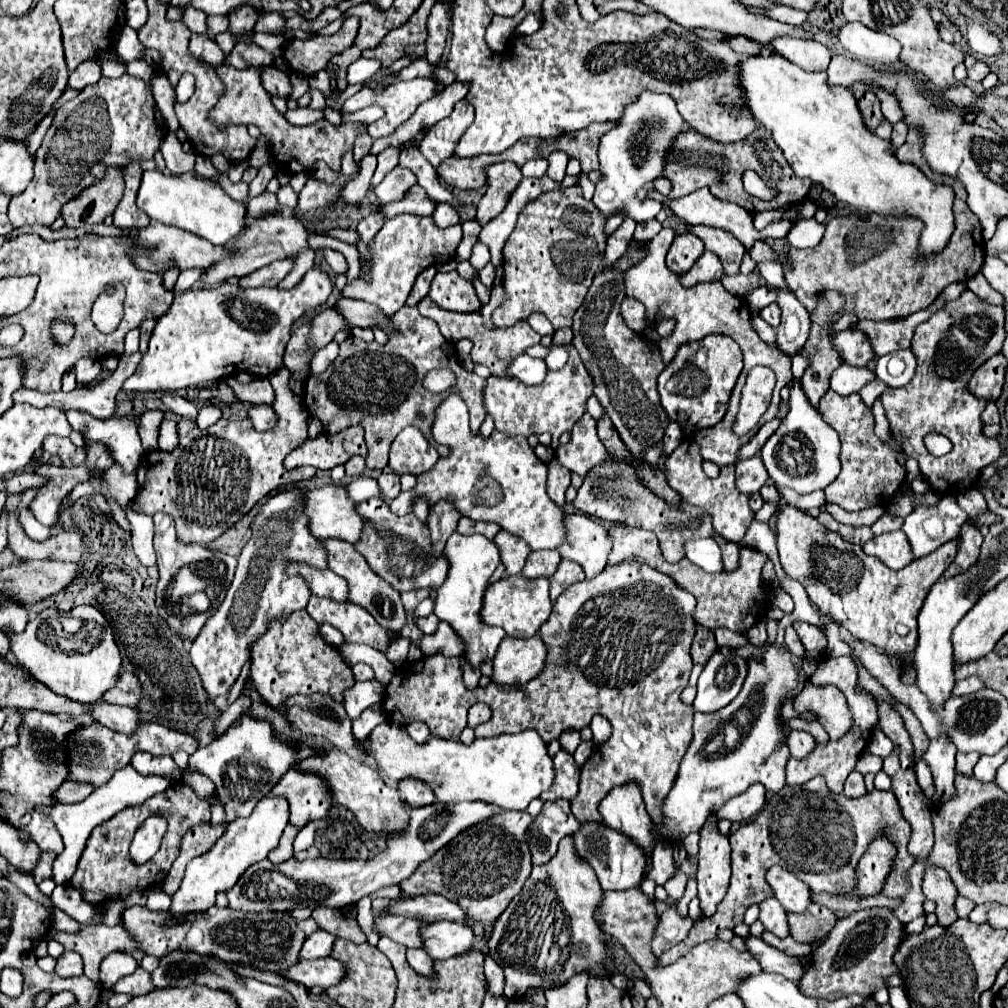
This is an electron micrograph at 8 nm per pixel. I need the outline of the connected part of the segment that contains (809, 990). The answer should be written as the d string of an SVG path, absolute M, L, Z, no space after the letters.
M889 908L845 912L837 918L831 934L815 948L809 970L799 982L799 988L803 994L827 1000L851 994L871 996L877 990L885 988L885 980L891 974L899 972L893 962L893 954L897 952L901 938L905 938L905 928Z

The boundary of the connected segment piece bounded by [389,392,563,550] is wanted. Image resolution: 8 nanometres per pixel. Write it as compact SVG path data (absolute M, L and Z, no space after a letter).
M451 392L447 398L439 402L435 408L435 422L433 422L433 438L439 444L451 446L451 456L441 458L429 472L417 476L417 486L409 492L401 492L391 504L391 512L411 512L411 500L415 496L427 496L429 504L433 506L437 500L447 498L453 500L457 510L471 518L471 520L485 520L485 522L497 522L503 530L523 538L531 550L541 548L553 548L561 546L561 522L563 522L563 510L547 496L547 464L541 462L535 454L535 450L527 444L525 436L505 436L497 430L493 430L489 440L481 440L479 434L473 434L469 430L469 412L465 406L465 400Z

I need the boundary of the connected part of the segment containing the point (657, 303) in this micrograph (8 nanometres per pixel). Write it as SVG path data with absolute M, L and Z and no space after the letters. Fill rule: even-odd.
M663 228L659 232L659 236L655 236L651 240L651 250L649 250L647 258L643 262L639 262L637 266L633 266L633 270L629 270L627 276L625 276L627 294L645 304L645 318L647 318L649 326L655 326L661 320L669 320L669 318L675 320L675 330L671 334L671 344L675 346L675 351L661 351L663 361L666 365L674 358L677 348L685 344L685 342L699 340L699 338L703 338L707 334L725 334L725 336L731 336L741 346L741 352L743 352L745 368L743 368L743 372L741 372L741 376L739 376L739 380L735 384L737 394L741 394L743 382L745 382L747 372L751 368L755 368L757 364L773 368L773 372L777 374L777 386L775 386L775 392L773 392L771 406L767 408L765 416L761 418L761 422L757 426L757 428L761 428L765 422L769 422L769 420L775 418L775 414L779 410L779 402L781 402L781 394L779 392L781 392L783 386L787 386L793 380L791 360L789 360L789 356L777 354L751 328L751 312L749 312L749 306L747 306L745 298L737 298L737 296L729 294L721 286L721 282L711 282L711 284L701 282L701 284L691 286L691 288L679 284L679 276L673 274L673 272L669 272L669 268L665 266L665 256L667 256L667 250L669 250L675 234L677 232L673 228ZM655 308L657 308L657 322L655 322Z

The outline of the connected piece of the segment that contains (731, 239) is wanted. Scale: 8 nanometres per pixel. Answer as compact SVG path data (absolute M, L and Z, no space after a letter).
M689 226L689 232L697 234L703 240L705 250L715 252L721 258L725 274L739 272L741 260L745 256L745 248L733 234L719 228L711 228L711 226Z

